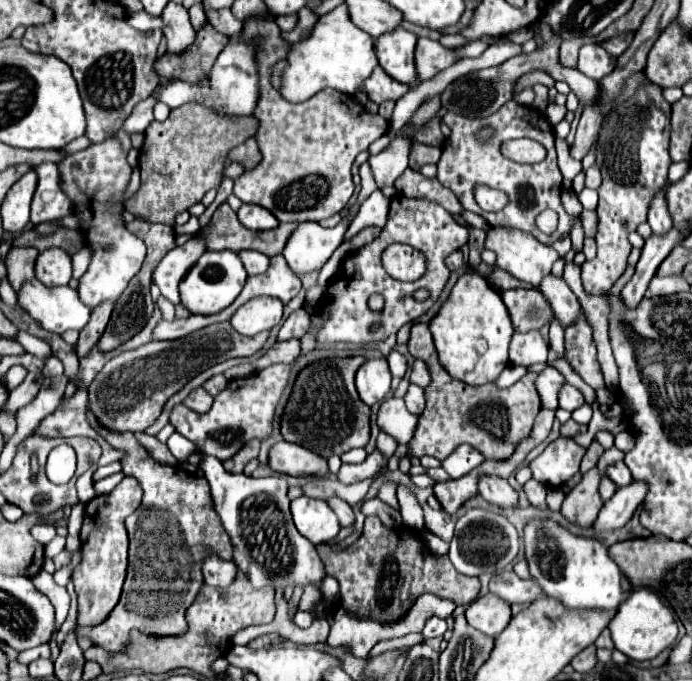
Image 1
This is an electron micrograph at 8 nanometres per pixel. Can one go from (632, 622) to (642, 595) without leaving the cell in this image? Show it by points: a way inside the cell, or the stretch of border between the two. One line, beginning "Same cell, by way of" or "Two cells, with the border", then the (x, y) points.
Same cell, by way of (632, 609)

